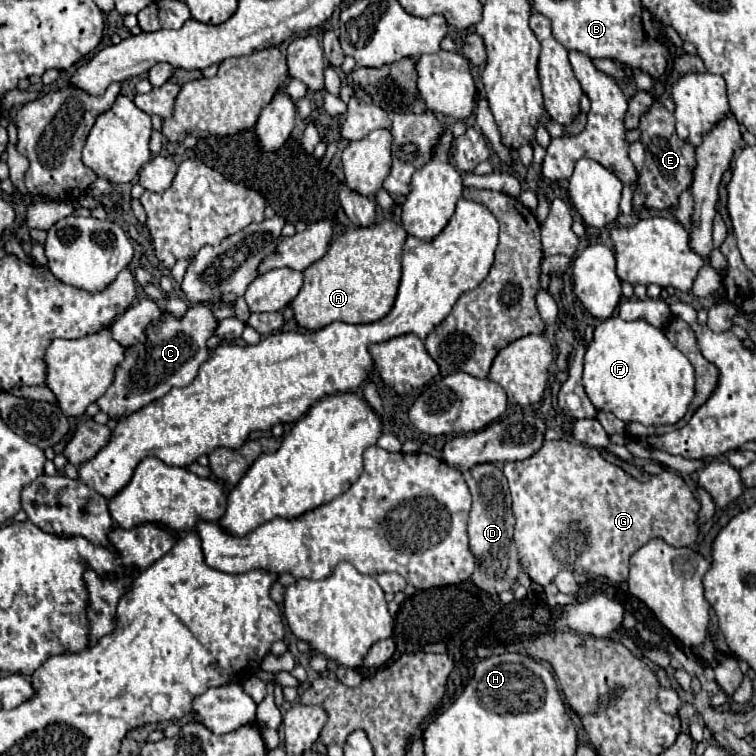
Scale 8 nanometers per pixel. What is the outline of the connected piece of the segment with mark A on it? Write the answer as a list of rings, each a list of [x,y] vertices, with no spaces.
[[[391,220],[365,228],[349,228],[337,236],[327,254],[303,272],[303,286],[291,302],[297,324],[307,330],[321,330],[331,322],[371,324],[385,318],[399,290],[401,248],[405,238],[405,228]]]

